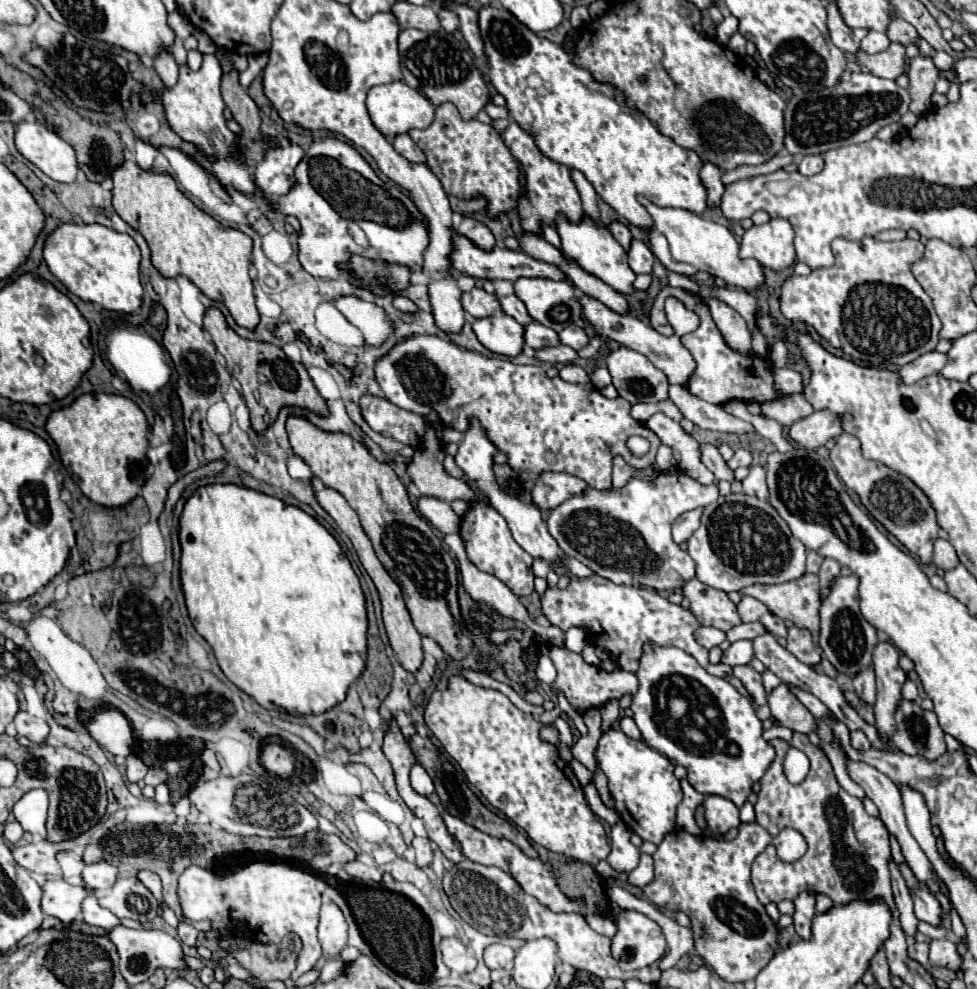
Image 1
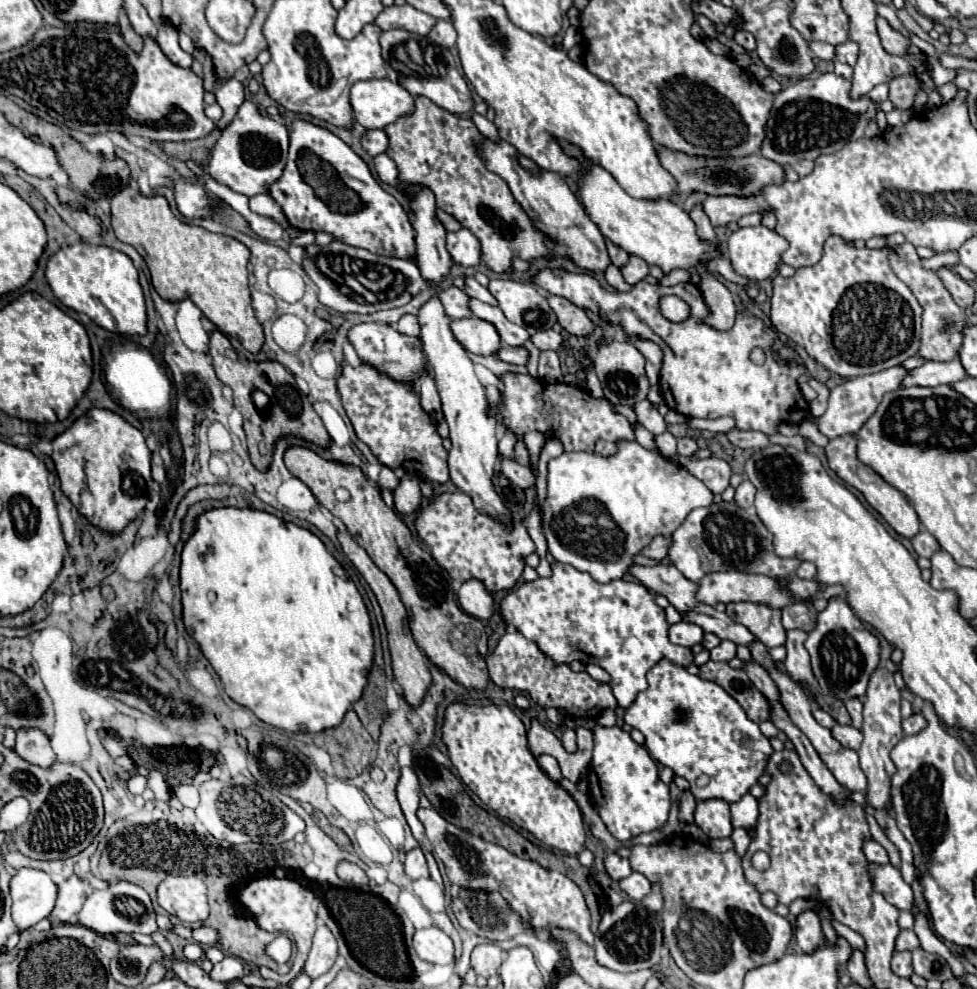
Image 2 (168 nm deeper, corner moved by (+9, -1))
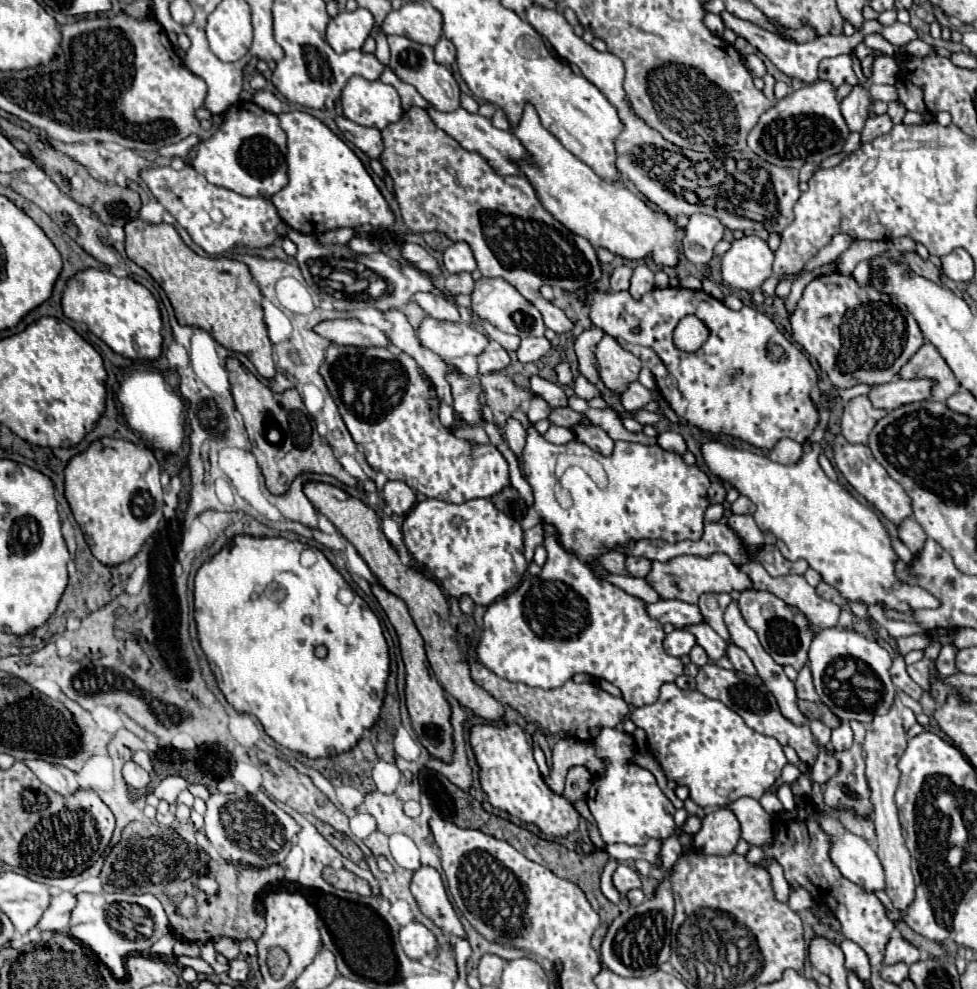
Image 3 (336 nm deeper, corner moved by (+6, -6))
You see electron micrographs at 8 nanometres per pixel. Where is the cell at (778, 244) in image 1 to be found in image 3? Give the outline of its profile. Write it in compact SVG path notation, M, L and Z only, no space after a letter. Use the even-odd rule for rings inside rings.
M758 236L734 240L732 248L722 256L722 280L734 290L760 288L772 276L774 252Z

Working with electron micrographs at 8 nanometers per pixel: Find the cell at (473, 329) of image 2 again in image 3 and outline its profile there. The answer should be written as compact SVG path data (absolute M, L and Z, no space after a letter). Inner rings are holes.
M424 318L416 334L424 348L446 360L466 354L478 356L488 344L486 334L466 322L440 322L434 318Z

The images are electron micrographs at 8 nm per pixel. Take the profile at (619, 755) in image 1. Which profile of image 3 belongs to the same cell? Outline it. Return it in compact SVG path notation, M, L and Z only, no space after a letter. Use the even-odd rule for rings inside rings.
M606 728L594 740L594 748L600 758L606 758L606 776L594 780L586 802L598 824L602 840L606 844L624 842L628 846L644 846L652 838L666 840L668 836L672 836L674 806L658 788L654 776L630 762L634 754L632 736L616 728Z

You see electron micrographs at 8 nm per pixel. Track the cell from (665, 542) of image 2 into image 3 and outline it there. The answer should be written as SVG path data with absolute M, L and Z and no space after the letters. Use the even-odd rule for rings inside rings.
M626 558L626 570L632 578L644 578L650 572L650 560L646 558Z

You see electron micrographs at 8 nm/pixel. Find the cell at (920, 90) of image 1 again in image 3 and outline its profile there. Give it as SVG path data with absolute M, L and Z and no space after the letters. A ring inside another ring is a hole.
M890 102L886 114L890 116L890 120L892 120L894 124L900 124L902 118L904 118L904 114L906 114L906 108L904 108L904 104L900 104L900 102Z

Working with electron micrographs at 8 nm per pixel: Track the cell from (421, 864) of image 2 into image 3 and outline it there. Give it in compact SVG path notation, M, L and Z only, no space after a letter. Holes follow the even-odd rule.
M422 866L414 872L410 890L420 912L428 916L450 940L466 938L466 932L447 896L444 882L432 866Z

